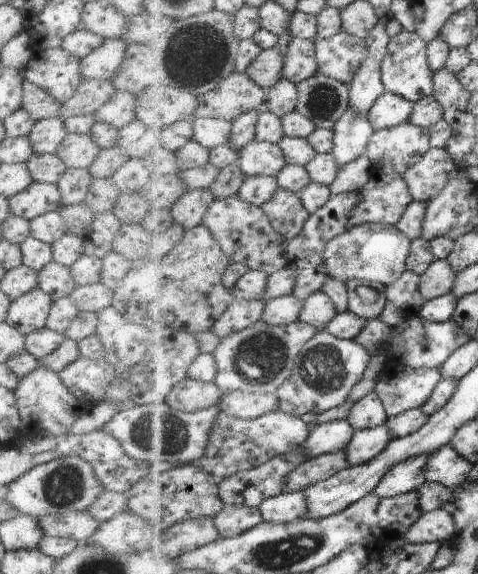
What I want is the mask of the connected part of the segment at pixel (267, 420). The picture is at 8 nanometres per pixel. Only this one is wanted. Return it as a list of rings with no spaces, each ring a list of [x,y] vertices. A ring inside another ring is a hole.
[[[222,410],[218,421],[210,431],[210,443],[206,455],[199,464],[211,472],[214,479],[221,484],[228,477],[260,467],[278,455],[292,453],[294,449],[305,445],[311,432],[303,417],[290,415],[282,410],[262,415],[258,419],[240,419]]]

